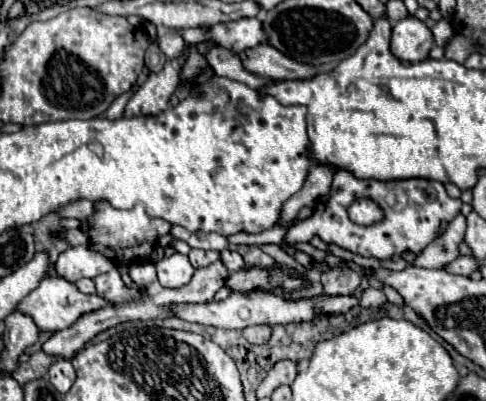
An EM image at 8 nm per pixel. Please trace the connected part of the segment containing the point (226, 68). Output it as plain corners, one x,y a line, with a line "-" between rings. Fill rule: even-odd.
209,49
205,57
207,57
209,65
213,67
215,75
235,79
239,83
245,83
251,89
261,87
263,83
271,83
271,79
263,79
259,75
247,75
247,71
243,71
243,65
239,63
239,57
233,51
227,51
227,49

